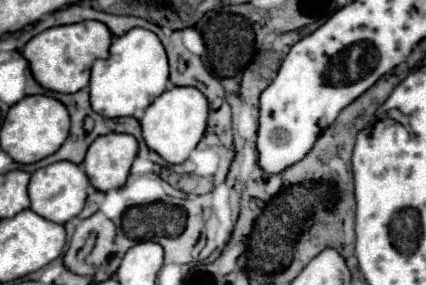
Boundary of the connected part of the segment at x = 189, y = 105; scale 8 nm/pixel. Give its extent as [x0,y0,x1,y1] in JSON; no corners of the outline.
[140,88,208,164]

